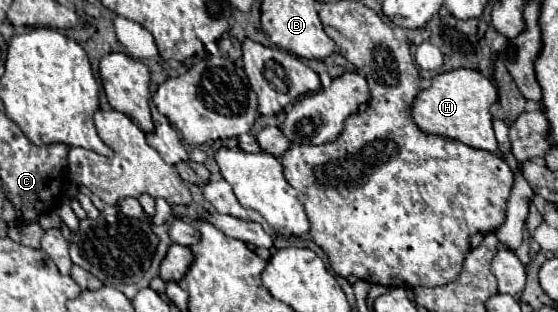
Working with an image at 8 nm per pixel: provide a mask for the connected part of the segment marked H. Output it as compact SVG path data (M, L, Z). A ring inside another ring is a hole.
M454 69L454 71L446 71L446 73L440 73L432 79L432 85L424 91L418 93L414 105L412 105L412 117L414 117L414 123L426 131L426 133L434 133L434 135L446 135L450 139L458 139L470 147L476 147L476 149L486 149L486 151L492 151L496 155L500 155L498 151L498 141L494 137L494 131L492 131L492 113L490 113L490 107L496 105L500 101L500 89L498 89L498 83L490 77L486 77L484 73L478 73L478 69Z

